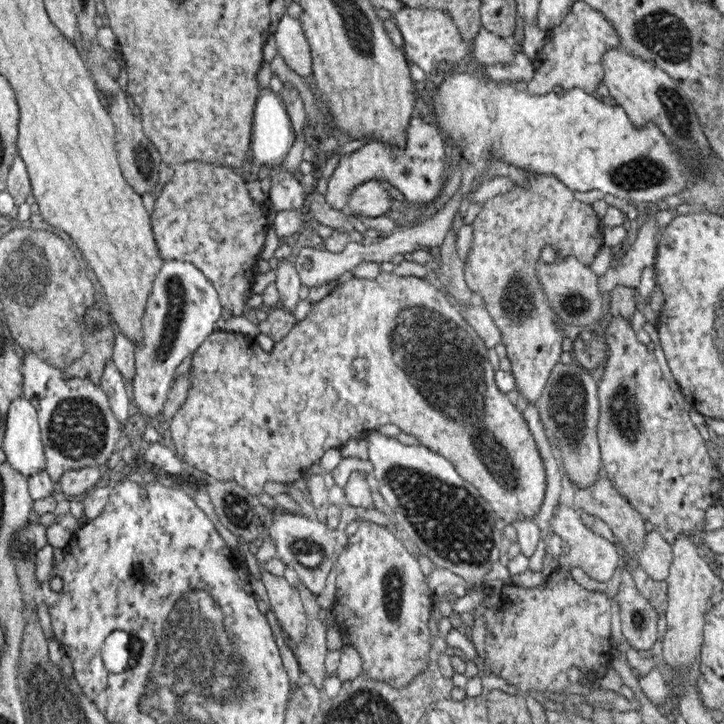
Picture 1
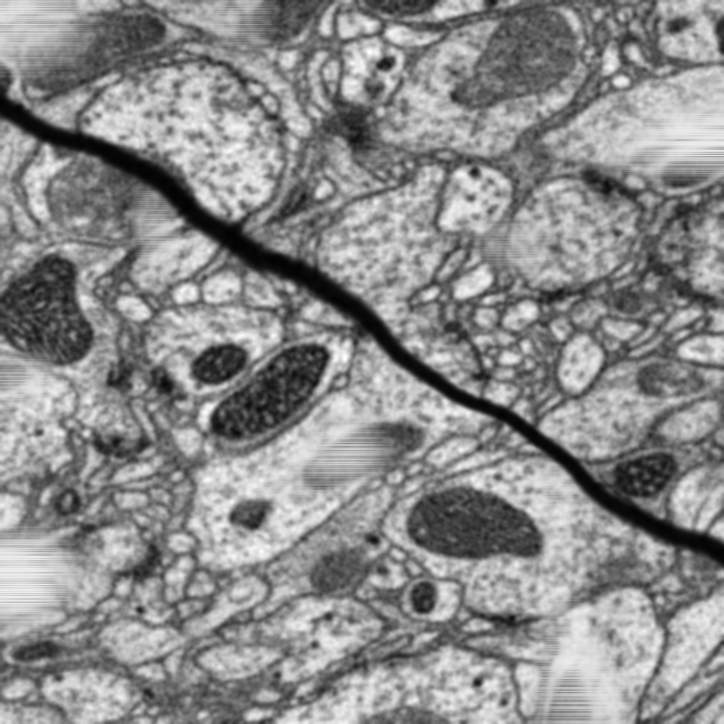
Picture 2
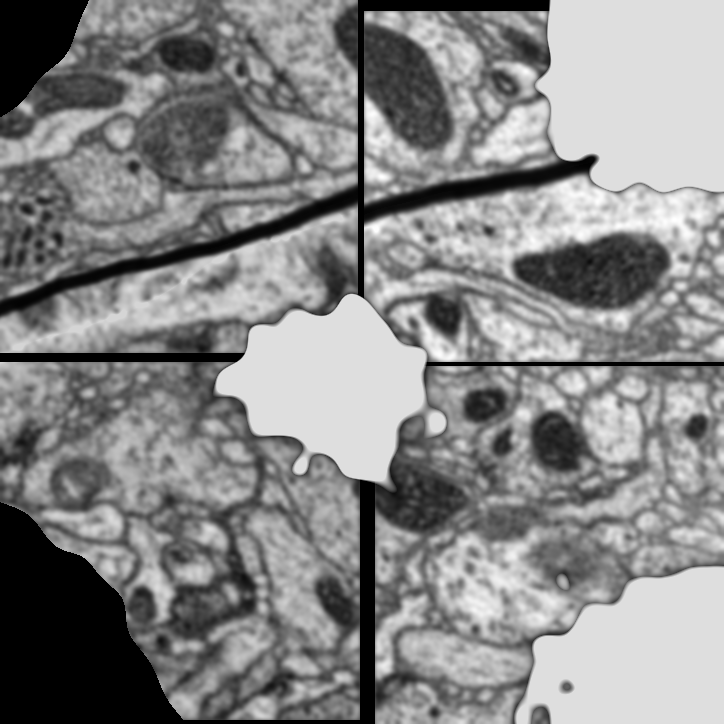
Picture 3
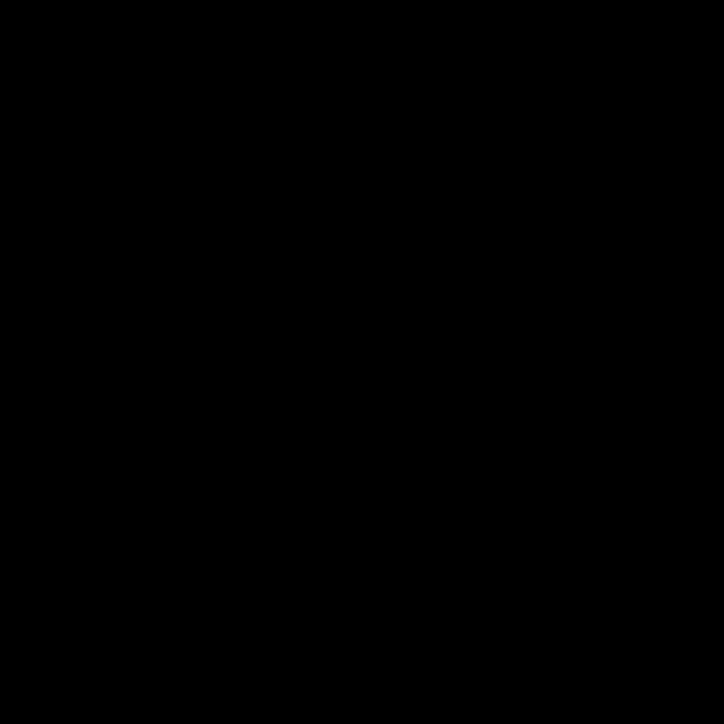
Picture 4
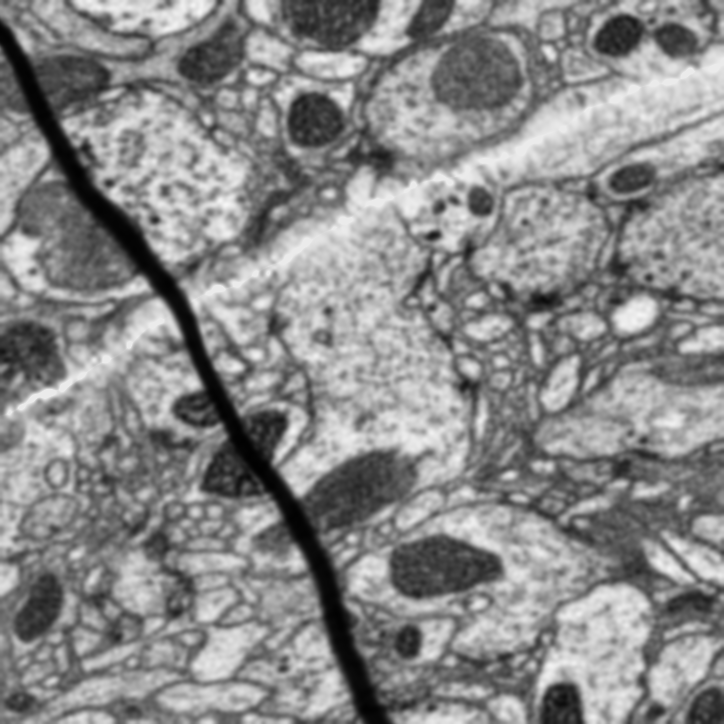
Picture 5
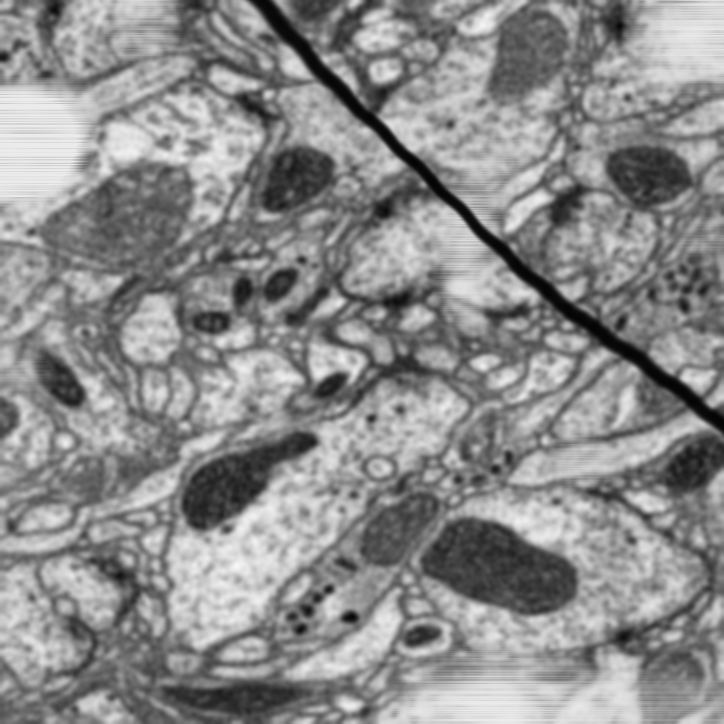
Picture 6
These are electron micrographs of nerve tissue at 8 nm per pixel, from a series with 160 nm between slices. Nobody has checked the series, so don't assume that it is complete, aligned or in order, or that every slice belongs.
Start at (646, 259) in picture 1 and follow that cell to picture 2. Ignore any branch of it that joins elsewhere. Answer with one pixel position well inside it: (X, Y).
(530, 676)

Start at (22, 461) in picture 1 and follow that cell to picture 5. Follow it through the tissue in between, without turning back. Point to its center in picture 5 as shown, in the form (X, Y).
(335, 66)

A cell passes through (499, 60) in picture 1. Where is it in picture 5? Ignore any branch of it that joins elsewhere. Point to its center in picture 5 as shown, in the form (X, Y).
(712, 528)

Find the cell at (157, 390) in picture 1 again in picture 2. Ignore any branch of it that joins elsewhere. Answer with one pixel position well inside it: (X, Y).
(478, 199)

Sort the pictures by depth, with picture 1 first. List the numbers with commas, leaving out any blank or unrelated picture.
1, 5, 2, 6, 3

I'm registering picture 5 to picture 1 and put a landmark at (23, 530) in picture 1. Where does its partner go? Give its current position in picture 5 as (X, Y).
(211, 66)

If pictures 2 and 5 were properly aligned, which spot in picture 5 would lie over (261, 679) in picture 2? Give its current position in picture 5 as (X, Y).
(295, 707)

